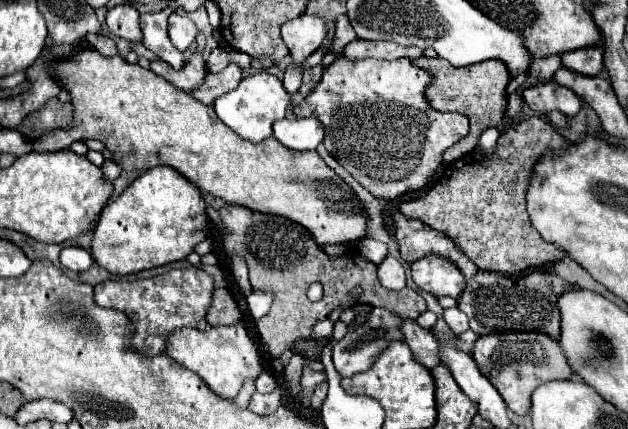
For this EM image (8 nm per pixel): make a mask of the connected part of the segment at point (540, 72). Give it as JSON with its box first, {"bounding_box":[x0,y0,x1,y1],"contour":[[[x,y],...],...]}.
{"bounding_box":[521,55,561,89],"contour":[[[553,55],[553,57],[549,57],[549,59],[533,59],[529,79],[527,79],[527,83],[525,83],[521,89],[525,89],[527,85],[531,85],[535,79],[551,79],[553,73],[557,71],[557,67],[561,67],[559,55]]]}

